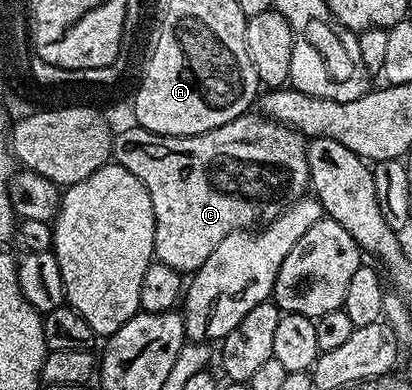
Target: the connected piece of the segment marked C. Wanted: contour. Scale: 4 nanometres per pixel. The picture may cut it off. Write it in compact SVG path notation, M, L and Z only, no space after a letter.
M261 113L241 115L228 121L228 125L220 125L208 133L200 133L199 135L161 135L137 125L129 126L124 128L119 135L117 132L113 136L112 159L124 169L128 169L128 173L136 176L148 189L148 197L152 197L152 205L154 206L154 259L177 271L183 273L198 271L200 265L204 265L204 261L208 261L212 249L216 249L216 245L220 245L220 241L224 241L224 237L228 237L228 233L249 228L251 225L257 224L254 223L257 219L262 219L261 221L276 219L307 194L310 185L308 157L306 156L307 140L299 135L294 128L285 127L283 123L278 123L275 119L268 119Z

